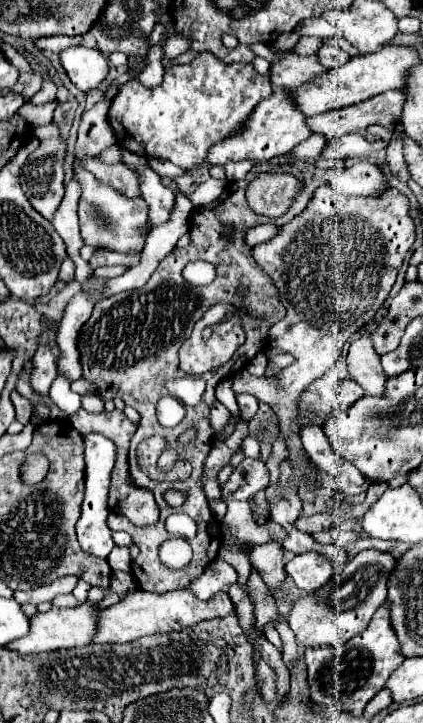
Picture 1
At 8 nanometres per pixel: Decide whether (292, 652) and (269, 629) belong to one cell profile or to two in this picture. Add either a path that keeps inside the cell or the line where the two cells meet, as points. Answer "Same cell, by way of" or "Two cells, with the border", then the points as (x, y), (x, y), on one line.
Two cells, with the border (282, 651), (281, 636), (276, 629), (276, 624), (278, 622), (284, 621)

